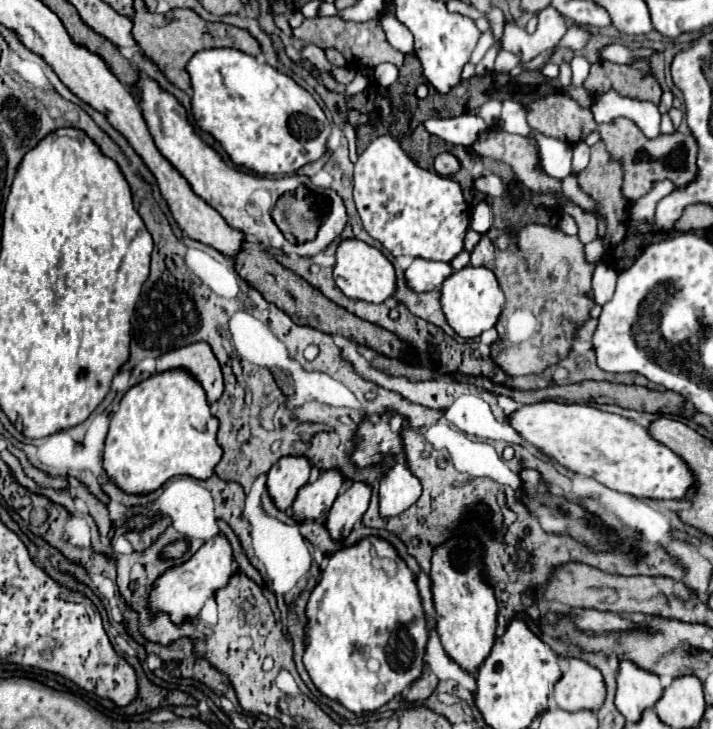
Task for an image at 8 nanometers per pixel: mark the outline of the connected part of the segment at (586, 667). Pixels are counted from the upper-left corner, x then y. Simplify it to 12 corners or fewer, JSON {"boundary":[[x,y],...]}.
{"boundary":[[574,656],[554,686],[568,712],[598,708],[600,670]]}

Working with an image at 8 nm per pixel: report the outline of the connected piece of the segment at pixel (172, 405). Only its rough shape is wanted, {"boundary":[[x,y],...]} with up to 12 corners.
{"boundary":[[182,368],[124,394],[104,468],[148,494],[222,456],[200,382]]}

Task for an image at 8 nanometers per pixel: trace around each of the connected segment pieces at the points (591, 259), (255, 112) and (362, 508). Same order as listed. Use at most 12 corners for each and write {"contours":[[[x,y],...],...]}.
{"contours":[[[600,238],[584,246],[588,264],[602,260],[606,248]],[[236,48],[194,54],[192,114],[234,164],[294,174],[332,124]],[[352,482],[326,518],[334,540],[350,534],[368,510],[372,486]]]}

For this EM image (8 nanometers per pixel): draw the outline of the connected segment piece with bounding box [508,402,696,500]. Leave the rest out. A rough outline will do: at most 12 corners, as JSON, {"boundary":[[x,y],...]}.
{"boundary":[[538,402],[520,436],[610,490],[688,500],[696,476],[628,418]]}

